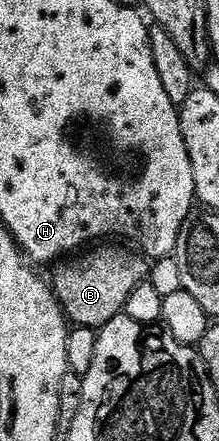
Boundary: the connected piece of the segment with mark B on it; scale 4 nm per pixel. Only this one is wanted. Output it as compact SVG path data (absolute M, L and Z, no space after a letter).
M102 247L99 251L89 251L82 253L87 255L67 258L53 268L52 290L62 312L74 327L100 329L125 312L128 297L132 297L132 289L136 289L136 285L147 278L148 263L145 258L137 254L129 255L118 247Z

